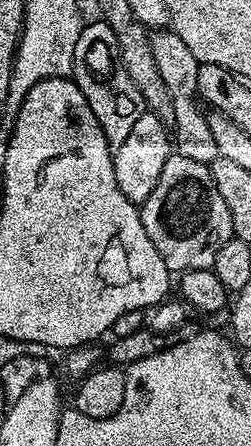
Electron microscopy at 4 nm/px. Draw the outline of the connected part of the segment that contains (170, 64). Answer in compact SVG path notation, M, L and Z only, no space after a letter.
M174 31L156 32L150 36L150 41L157 71L160 72L161 79L169 91L170 102L173 103L174 119L171 122L171 129L175 151L187 159L210 165L219 156L219 152L213 133L209 129L207 116L204 110L201 111L197 107L197 103L199 104L197 71L201 63Z

